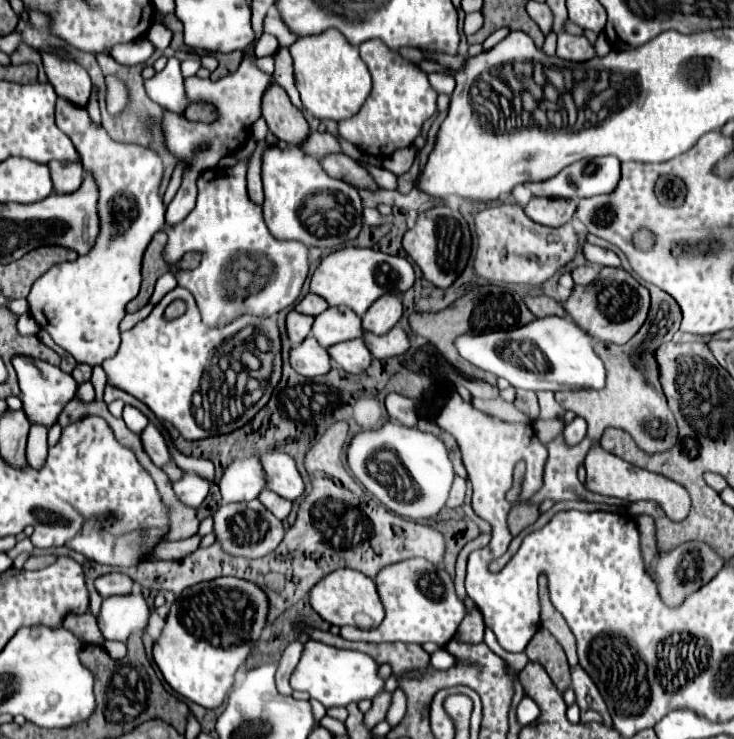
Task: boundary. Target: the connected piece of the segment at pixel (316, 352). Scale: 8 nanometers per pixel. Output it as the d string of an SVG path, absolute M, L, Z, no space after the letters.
M309 337L305 343L291 349L291 365L299 375L319 377L331 371L331 357L327 349L317 343L317 339Z

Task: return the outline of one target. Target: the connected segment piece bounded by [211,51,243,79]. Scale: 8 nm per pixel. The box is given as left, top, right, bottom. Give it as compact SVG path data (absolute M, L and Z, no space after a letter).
M241 51L227 53L227 55L217 53L217 59L219 59L219 67L211 73L211 79L221 79L221 77L225 77L225 75L233 73L233 71L239 67L239 63L241 63L243 53L241 53Z

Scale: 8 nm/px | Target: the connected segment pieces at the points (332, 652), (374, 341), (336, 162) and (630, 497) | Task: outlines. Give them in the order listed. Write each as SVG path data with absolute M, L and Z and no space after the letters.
M311 639L305 643L305 655L293 671L291 687L295 691L307 691L325 707L347 707L349 703L359 703L363 699L373 701L385 689L385 679L379 675L379 665L373 661L373 657L359 651L335 649Z
M397 325L393 331L389 331L389 335L377 337L377 335L369 335L365 333L365 343L371 351L373 357L377 359L389 359L389 357L399 357L403 353L407 353L411 349L409 337L407 333Z
M329 155L321 161L321 165L331 177L341 179L345 183L351 183L357 189L367 189L367 191L373 191L373 193L379 191L379 185L371 177L371 173L347 155Z
M599 445L593 447L593 451L587 453L587 457L585 457L585 469L587 469L585 487L591 489L591 491L595 491L595 493L627 499L629 502L637 502L641 501L641 499L657 501L671 519L685 519L689 515L691 495L689 495L689 491L683 485L679 485L679 483L671 481L671 479L667 479L663 475L641 471L639 467L633 467L627 461L623 461L623 459L611 455L611 453L605 453Z

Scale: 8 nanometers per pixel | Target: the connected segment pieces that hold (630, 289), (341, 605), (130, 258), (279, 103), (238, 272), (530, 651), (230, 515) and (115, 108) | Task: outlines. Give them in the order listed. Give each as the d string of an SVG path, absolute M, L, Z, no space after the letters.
M603 267L599 279L589 287L575 287L571 297L563 303L569 317L597 341L615 345L627 343L645 323L651 305L649 289L637 283L625 269Z
M333 571L333 575L327 575L313 587L313 593L309 593L311 607L331 625L337 627L357 627L357 629L373 629L379 627L379 623L385 619L385 607L381 603L381 597L377 593L377 585L367 575L361 575L359 571Z
M65 99L57 101L57 127L69 135L73 141L83 167L93 171L99 185L99 211L101 211L101 235L97 237L97 247L89 255L79 257L73 263L59 263L51 271L47 271L33 285L27 301L31 307L31 317L49 331L53 341L69 351L77 363L85 365L101 365L105 359L111 359L119 349L119 321L125 317L125 305L137 297L141 285L141 257L149 241L157 231L165 225L165 203L159 195L159 185L163 181L163 161L161 157L147 147L141 145L125 145L115 143L103 127L95 127L85 109L73 107L65 103Z
M273 85L265 93L263 117L267 121L269 131L279 141L285 141L295 147L301 147L307 141L309 125L307 125L303 113L291 105L287 93L279 85Z
M239 161L233 167L217 167L201 173L197 181L197 205L195 209L185 217L185 223L181 227L173 227L173 231L167 231L169 241L165 247L165 261L175 265L181 255L189 251L201 253L201 263L193 271L177 271L177 283L185 289L189 289L199 305L201 317L205 325L217 327L231 323L233 319L249 313L259 317L271 317L279 313L281 309L293 305L297 297L301 295L303 283L309 275L309 263L307 263L307 247L303 243L281 243L279 239L273 239L269 233L263 211L259 205L255 205L247 195L247 163Z
M539 629L535 633L535 637L529 641L525 653L531 661L543 665L543 669L547 671L547 675L551 677L551 681L555 683L555 687L561 693L569 687L571 677L569 677L569 665L567 665L565 653L559 647L557 639L547 629Z
M259 499L249 501L249 503L223 505L223 507L219 507L219 511L213 517L215 517L217 541L223 545L223 551L227 551L231 555L259 559L259 557L269 555L269 551L275 551L277 545L285 537L283 523L273 513L269 513Z
M107 75L105 85L107 85L107 111L111 117L119 117L129 107L127 83L115 75Z

